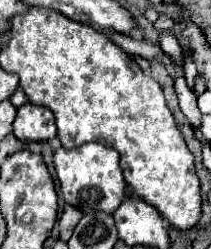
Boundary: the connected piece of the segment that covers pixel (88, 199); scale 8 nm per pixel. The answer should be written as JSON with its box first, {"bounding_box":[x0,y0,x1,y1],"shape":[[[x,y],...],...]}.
{"bounding_box":[55,142,125,214],"shape":[[[99,142],[83,144],[81,148],[59,148],[55,150],[55,170],[61,182],[61,192],[67,204],[75,206],[83,214],[89,212],[107,212],[113,214],[119,204],[125,200],[125,180],[123,170],[119,166],[119,152],[107,148]]]}

